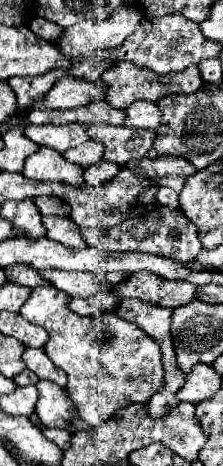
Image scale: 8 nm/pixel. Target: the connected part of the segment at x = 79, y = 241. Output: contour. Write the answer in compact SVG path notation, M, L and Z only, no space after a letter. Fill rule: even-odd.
M43 217L43 225L47 227L47 237L51 241L63 243L65 247L73 247L73 249L83 249L87 247L87 243L83 241L79 227L69 219L69 217Z

